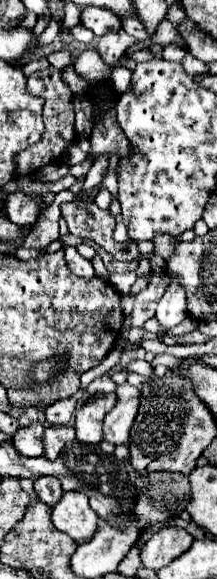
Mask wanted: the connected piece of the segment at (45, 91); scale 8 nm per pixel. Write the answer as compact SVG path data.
M48 67L42 71L36 71L28 77L28 91L42 97L44 103L44 125L46 131L42 133L42 139L32 145L30 149L22 151L18 155L18 169L16 175L34 175L38 169L42 169L44 165L48 165L52 159L54 163L62 161L68 153L68 147L74 143L76 133L74 133L74 109L72 109L72 91L70 87L62 81L62 71Z

